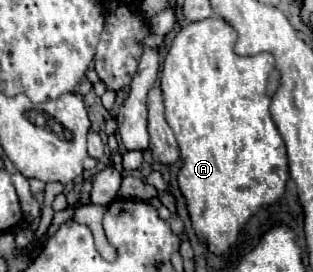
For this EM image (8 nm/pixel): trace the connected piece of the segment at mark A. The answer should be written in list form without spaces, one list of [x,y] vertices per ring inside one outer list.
[[[210,16],[200,22],[186,24],[174,38],[172,48],[162,66],[162,94],[166,106],[166,122],[174,130],[182,168],[178,172],[178,188],[184,196],[192,228],[198,238],[208,242],[208,250],[216,256],[230,252],[246,222],[264,206],[282,200],[288,182],[288,160],[284,142],[270,116],[272,98],[266,92],[268,76],[274,70],[272,54],[238,56],[234,54],[236,30],[222,18]]]

